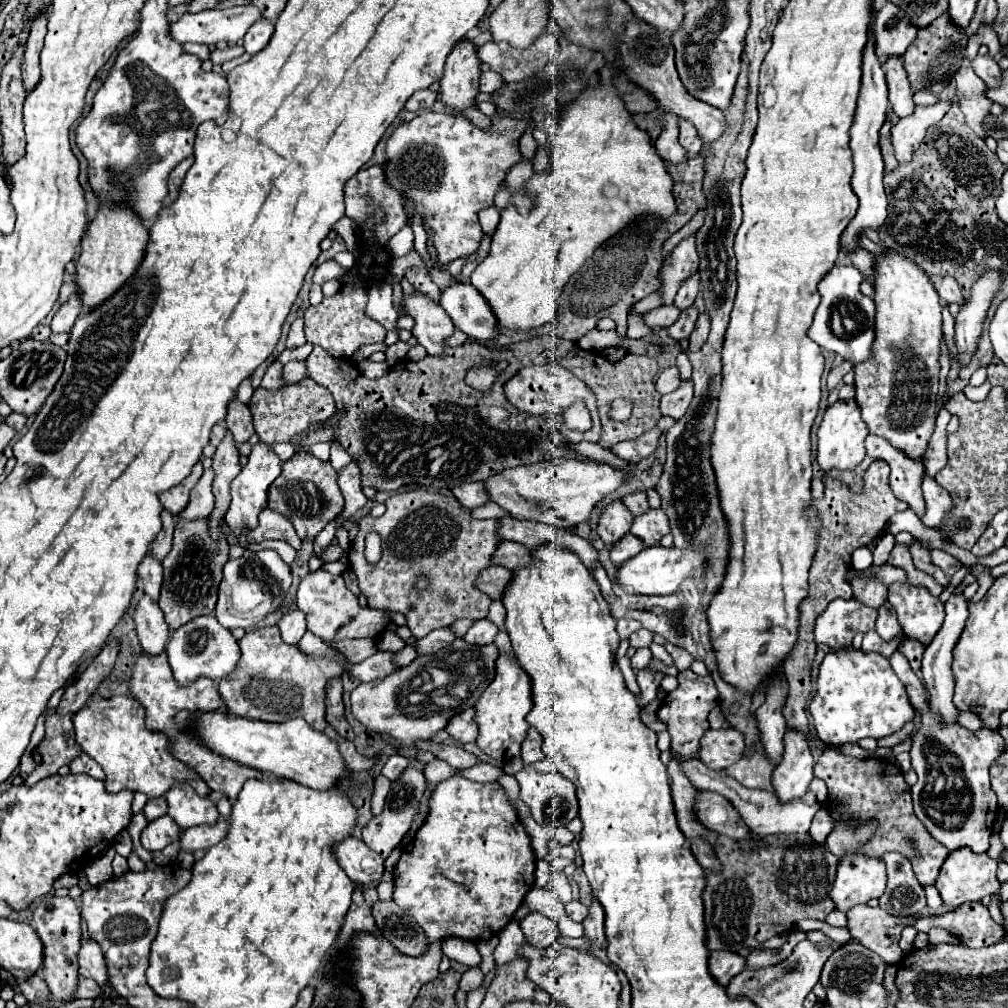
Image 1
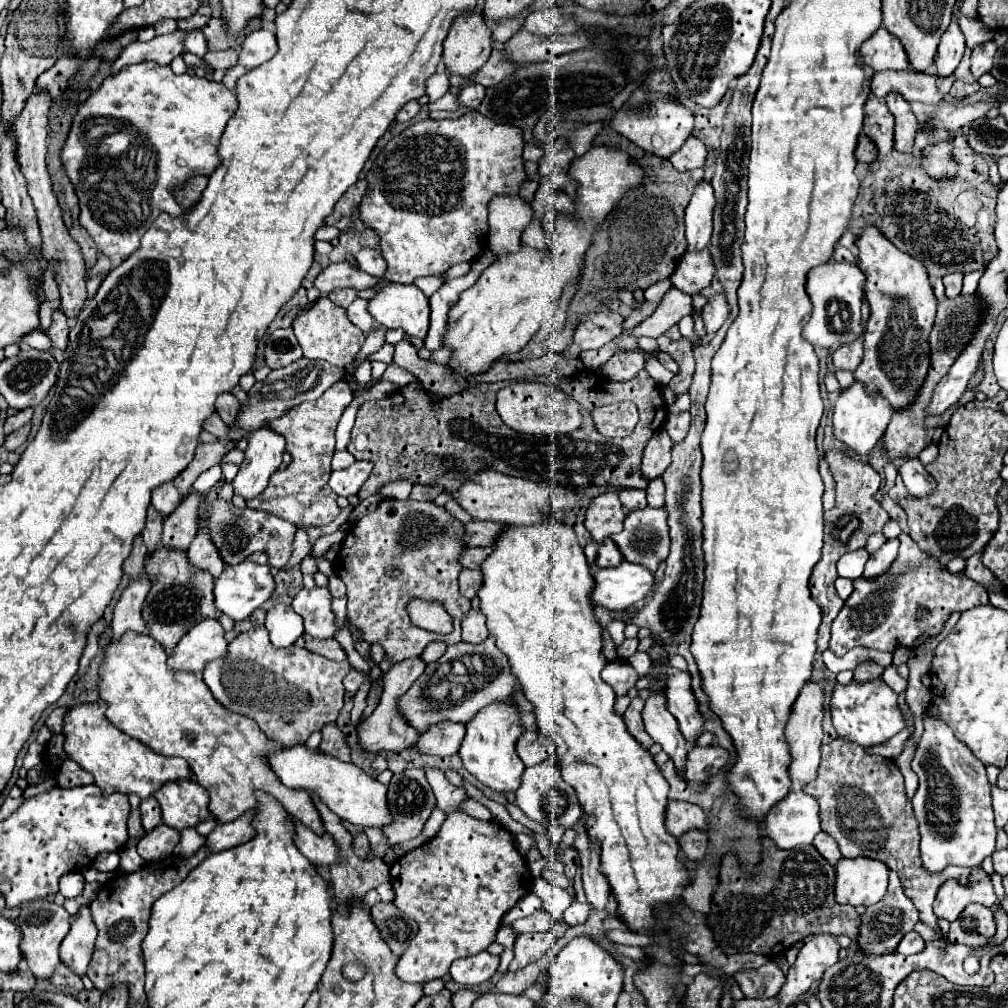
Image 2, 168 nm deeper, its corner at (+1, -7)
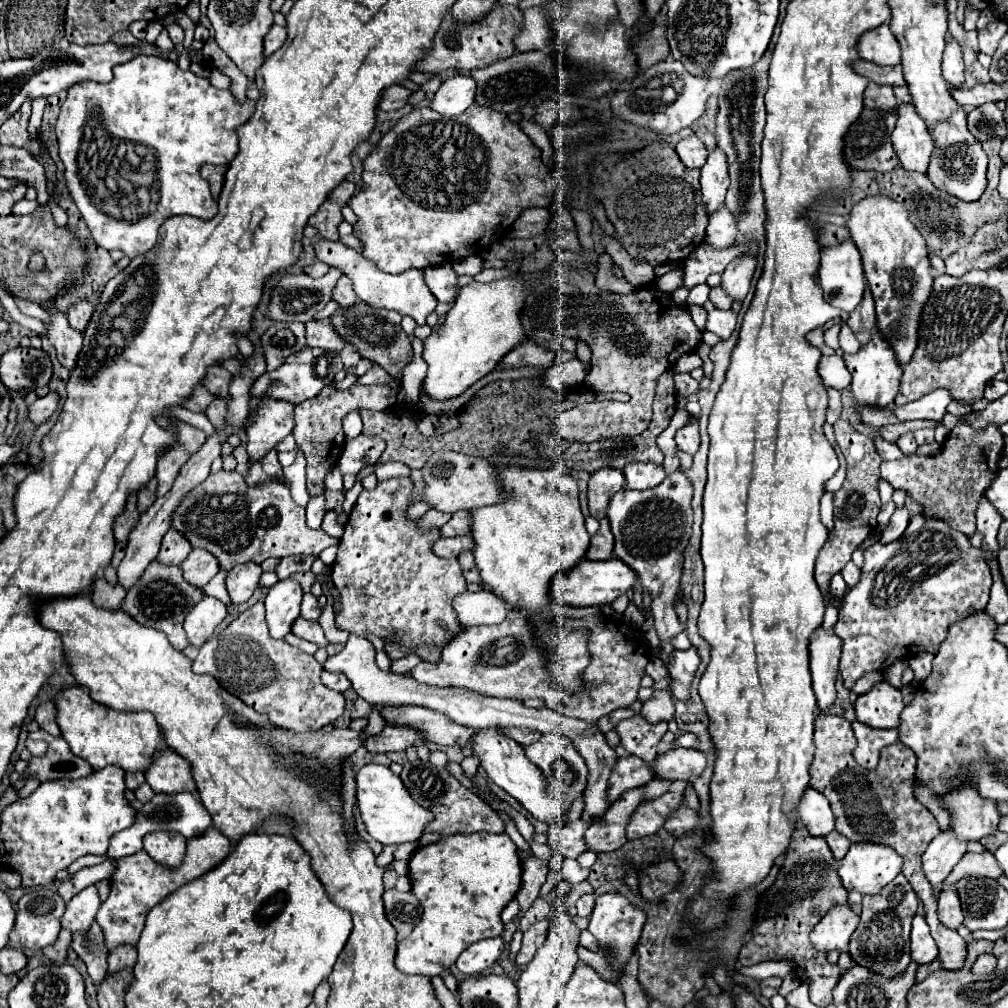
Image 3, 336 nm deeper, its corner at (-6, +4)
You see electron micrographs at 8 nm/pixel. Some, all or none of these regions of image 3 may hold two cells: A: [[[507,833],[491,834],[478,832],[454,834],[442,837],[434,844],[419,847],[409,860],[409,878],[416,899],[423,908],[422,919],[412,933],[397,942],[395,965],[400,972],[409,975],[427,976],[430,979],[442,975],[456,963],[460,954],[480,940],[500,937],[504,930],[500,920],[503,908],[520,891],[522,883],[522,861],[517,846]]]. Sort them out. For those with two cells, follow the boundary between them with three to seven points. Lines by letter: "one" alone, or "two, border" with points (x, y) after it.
A: one

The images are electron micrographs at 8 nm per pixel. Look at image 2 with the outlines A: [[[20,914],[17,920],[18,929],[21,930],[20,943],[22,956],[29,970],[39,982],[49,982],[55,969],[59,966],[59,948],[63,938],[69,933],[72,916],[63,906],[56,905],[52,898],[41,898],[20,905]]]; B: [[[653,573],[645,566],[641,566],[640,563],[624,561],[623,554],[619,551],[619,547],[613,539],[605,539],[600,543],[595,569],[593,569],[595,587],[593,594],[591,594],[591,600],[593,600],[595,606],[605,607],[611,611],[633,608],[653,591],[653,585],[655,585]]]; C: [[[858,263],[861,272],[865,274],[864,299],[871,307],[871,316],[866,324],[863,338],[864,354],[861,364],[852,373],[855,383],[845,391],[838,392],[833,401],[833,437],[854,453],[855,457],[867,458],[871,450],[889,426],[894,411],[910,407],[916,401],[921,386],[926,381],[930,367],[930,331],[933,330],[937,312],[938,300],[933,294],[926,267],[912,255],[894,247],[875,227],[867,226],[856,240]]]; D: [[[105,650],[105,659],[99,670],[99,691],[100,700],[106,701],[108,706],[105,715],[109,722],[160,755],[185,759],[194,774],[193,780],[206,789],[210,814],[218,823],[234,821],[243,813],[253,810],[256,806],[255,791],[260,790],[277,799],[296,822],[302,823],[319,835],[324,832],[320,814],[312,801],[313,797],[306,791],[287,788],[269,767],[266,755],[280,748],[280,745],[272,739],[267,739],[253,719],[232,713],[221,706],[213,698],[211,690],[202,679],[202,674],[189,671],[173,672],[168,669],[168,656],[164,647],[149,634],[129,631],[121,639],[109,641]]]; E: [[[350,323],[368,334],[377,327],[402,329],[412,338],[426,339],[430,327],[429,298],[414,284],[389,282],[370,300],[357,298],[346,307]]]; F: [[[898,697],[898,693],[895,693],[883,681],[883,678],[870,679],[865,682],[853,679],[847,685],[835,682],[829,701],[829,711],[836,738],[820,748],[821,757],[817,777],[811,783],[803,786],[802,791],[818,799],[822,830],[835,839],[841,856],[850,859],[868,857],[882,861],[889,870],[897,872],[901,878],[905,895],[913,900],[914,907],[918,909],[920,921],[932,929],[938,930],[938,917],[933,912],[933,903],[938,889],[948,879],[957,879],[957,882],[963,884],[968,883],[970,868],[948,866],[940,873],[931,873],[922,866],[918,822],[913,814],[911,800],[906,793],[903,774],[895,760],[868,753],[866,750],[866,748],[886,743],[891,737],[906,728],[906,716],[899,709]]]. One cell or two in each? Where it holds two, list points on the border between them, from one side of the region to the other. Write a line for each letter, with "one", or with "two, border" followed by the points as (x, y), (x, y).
A: one
B: two, border (623, 561), (615, 566), (598, 567), (595, 569)
C: two, border (856, 382), (859, 382), (868, 394), (877, 394), (884, 398), (894, 410)
D: one
E: two, border (369, 300), (367, 304), (368, 312), (377, 322), (378, 326)
F: two, border (836, 738), (855, 742), (865, 748)

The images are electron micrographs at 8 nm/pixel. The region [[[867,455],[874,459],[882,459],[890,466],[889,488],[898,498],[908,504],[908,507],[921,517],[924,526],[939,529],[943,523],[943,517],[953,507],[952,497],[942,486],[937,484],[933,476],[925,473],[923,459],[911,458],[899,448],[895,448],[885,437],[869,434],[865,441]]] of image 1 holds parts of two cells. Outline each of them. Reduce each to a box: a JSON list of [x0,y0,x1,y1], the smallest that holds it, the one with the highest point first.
[[865,434,925,517],[921,474,953,529]]

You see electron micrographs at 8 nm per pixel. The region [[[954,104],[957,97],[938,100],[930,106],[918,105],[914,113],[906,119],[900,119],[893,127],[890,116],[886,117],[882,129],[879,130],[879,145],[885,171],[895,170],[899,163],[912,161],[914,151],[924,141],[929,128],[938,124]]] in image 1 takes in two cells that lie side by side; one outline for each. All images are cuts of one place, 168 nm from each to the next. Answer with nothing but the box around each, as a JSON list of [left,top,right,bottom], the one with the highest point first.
[[891,97,958,163],[879,116,899,173]]

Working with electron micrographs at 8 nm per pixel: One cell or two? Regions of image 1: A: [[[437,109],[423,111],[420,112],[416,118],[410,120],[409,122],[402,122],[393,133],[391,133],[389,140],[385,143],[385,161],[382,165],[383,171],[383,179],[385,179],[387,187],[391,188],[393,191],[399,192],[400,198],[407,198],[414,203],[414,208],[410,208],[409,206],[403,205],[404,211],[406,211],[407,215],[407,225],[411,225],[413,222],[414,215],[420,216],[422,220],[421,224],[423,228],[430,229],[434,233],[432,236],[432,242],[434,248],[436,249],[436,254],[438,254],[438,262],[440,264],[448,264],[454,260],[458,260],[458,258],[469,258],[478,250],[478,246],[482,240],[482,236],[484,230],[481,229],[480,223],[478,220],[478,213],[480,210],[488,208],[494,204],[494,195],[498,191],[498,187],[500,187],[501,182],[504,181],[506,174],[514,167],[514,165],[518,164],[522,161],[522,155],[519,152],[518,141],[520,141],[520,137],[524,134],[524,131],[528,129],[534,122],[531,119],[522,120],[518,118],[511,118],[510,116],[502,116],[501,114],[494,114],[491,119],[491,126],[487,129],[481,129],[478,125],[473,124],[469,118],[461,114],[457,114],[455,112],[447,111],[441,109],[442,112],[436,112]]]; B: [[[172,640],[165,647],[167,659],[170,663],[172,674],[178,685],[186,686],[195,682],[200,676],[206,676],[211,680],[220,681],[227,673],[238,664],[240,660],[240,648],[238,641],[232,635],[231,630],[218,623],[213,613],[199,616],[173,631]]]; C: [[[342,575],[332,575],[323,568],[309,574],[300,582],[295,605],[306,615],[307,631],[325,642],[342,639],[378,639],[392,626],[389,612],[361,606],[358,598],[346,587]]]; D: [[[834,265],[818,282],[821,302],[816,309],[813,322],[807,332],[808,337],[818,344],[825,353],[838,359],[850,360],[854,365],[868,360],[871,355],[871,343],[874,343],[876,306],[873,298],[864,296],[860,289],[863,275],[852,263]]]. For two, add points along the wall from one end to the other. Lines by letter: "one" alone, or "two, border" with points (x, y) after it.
A: one
B: one
C: one
D: one

